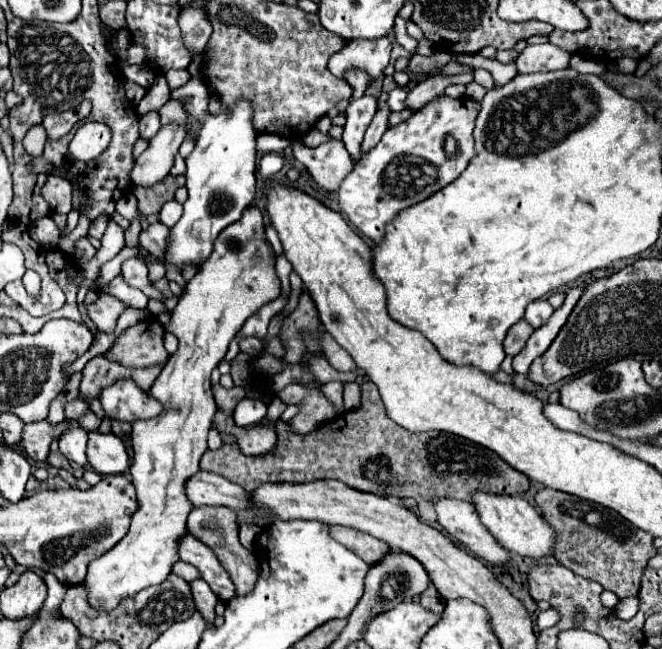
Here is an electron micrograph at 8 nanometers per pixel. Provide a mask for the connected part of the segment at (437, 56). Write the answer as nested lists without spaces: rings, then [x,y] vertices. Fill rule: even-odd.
[[[436,51],[436,53],[430,55],[430,57],[412,55],[412,59],[410,59],[410,63],[408,63],[408,71],[412,71],[414,75],[424,77],[424,75],[430,75],[430,73],[434,73],[436,69],[444,67],[450,59],[452,59],[452,55],[446,53],[446,51],[442,51],[442,53]]]

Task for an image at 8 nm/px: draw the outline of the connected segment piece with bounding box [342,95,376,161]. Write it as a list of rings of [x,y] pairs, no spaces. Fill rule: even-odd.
[[[364,95],[358,101],[352,101],[346,109],[346,125],[344,125],[344,135],[342,141],[352,155],[352,159],[360,159],[360,143],[362,137],[376,113],[376,97]]]

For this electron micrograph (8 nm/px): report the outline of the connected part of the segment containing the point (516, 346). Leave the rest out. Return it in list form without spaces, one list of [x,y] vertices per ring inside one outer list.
[[[518,321],[516,325],[512,325],[512,327],[510,327],[510,333],[508,333],[506,339],[504,339],[504,351],[506,351],[508,355],[520,353],[520,351],[524,349],[528,337],[532,335],[532,331],[534,331],[534,329],[532,329],[526,321]]]

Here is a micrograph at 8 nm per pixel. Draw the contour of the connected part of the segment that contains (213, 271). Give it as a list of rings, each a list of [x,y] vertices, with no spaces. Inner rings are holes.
[[[248,207],[242,219],[218,235],[214,253],[198,269],[196,277],[188,281],[172,311],[168,331],[178,337],[178,351],[170,355],[150,389],[150,395],[162,401],[164,413],[132,423],[134,459],[130,475],[140,507],[122,541],[88,565],[88,575],[80,587],[86,589],[90,607],[100,611],[116,609],[118,601],[134,597],[170,575],[172,565],[178,561],[176,541],[188,533],[186,517],[192,511],[192,503],[184,495],[184,483],[200,471],[198,461],[208,449],[206,435],[216,415],[210,373],[224,359],[232,337],[242,329],[244,321],[278,295],[280,279],[274,271],[272,245],[266,241],[262,211]],[[252,255],[260,255],[262,261],[252,265]]]

